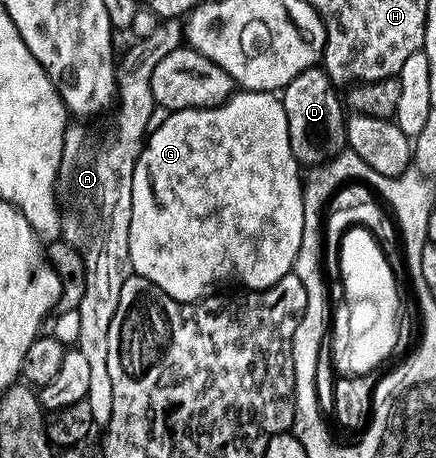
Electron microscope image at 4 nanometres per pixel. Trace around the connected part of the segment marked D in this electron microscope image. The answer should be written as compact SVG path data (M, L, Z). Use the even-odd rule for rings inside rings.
M315 67L301 71L281 90L280 96L284 115L288 115L288 143L292 143L292 155L299 166L322 165L347 148L344 101L325 69Z

